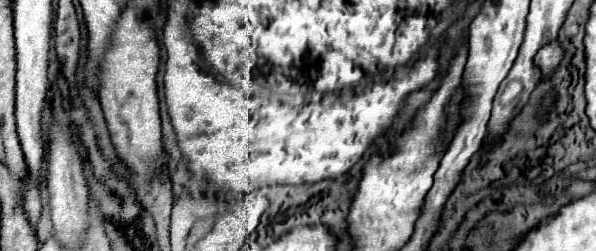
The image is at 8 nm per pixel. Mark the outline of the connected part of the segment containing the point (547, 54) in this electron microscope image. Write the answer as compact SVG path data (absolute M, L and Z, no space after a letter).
M550 43L538 51L536 65L542 69L542 75L548 75L558 67L560 59L562 59L562 49L558 47L558 43Z

